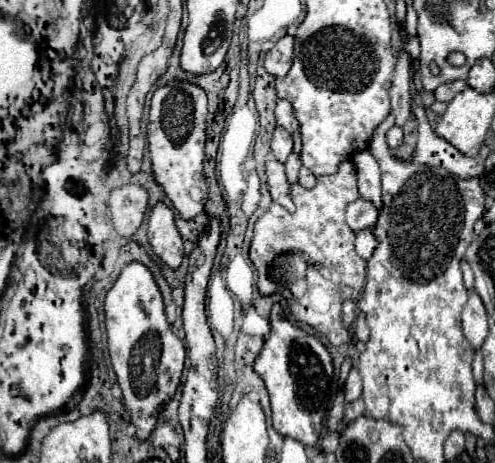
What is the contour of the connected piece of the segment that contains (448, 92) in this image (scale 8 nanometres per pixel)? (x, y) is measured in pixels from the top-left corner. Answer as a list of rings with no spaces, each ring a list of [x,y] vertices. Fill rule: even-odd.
[[[455,80],[455,82],[449,82],[449,84],[441,84],[441,86],[435,90],[435,98],[437,98],[439,102],[451,102],[453,96],[455,96],[457,92],[461,92],[465,86],[467,86],[465,80]]]

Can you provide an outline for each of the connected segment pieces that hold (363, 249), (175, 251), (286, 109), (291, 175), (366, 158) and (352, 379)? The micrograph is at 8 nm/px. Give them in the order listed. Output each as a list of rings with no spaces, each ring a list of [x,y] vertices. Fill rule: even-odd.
[[[367,228],[367,230],[363,230],[363,232],[357,234],[357,244],[355,246],[357,246],[357,254],[361,258],[369,260],[371,254],[373,254],[373,250],[375,250],[375,244],[377,244],[377,240],[373,236],[373,228]]]
[[[157,202],[151,210],[147,222],[147,236],[149,236],[149,244],[153,246],[153,252],[171,270],[175,270],[183,260],[183,240],[175,224],[175,212],[163,202]]]
[[[279,100],[279,102],[277,102],[275,116],[277,116],[277,124],[279,124],[281,128],[285,128],[289,134],[293,134],[293,132],[299,128],[299,124],[297,124],[297,120],[295,120],[295,116],[293,116],[291,104],[289,104],[287,100]]]
[[[291,154],[291,156],[287,158],[287,162],[285,162],[285,174],[287,174],[289,184],[295,184],[295,182],[297,182],[297,172],[299,172],[299,168],[301,168],[301,158],[299,158],[299,154]]]
[[[359,152],[359,156],[353,156],[357,164],[357,186],[363,200],[369,200],[375,204],[375,208],[381,208],[381,172],[377,160],[371,156],[371,152]]]
[[[351,368],[345,382],[345,400],[353,402],[357,398],[361,398],[361,374],[357,368]]]

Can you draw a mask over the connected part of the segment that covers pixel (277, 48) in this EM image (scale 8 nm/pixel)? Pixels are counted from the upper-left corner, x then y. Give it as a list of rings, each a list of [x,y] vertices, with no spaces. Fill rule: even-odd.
[[[287,34],[275,42],[273,50],[267,52],[263,66],[271,76],[283,78],[291,68],[291,60],[293,60],[293,36]]]

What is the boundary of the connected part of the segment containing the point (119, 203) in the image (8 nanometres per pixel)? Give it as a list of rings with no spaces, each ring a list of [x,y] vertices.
[[[125,184],[115,188],[111,192],[109,206],[115,230],[121,236],[131,238],[143,222],[147,210],[147,190],[139,184]]]

